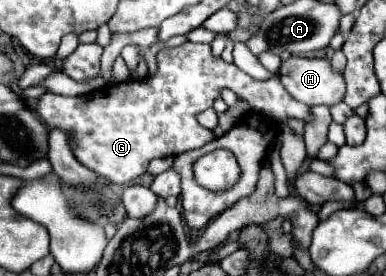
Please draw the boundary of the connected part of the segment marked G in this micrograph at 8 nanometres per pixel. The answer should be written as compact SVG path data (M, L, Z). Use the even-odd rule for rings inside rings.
M191 42L161 50L157 54L157 72L145 80L105 84L85 96L59 96L49 92L39 98L37 116L49 128L71 132L73 152L83 166L111 184L127 184L145 174L153 158L177 156L212 141L213 132L197 122L197 114L211 108L223 88L233 90L253 112L273 112L277 120L284 123L287 118L303 118L303 110L295 106L295 99L283 88L279 78L255 80L235 64L213 56L209 44Z

